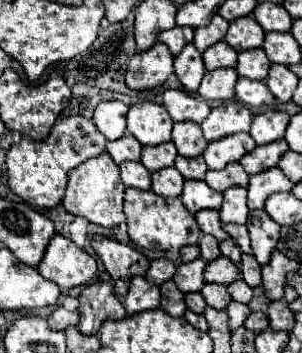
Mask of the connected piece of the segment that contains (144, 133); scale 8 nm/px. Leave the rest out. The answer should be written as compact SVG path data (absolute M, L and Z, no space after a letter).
M139 102L129 108L127 114L127 130L143 144L155 146L171 140L173 120L169 112L155 102Z

